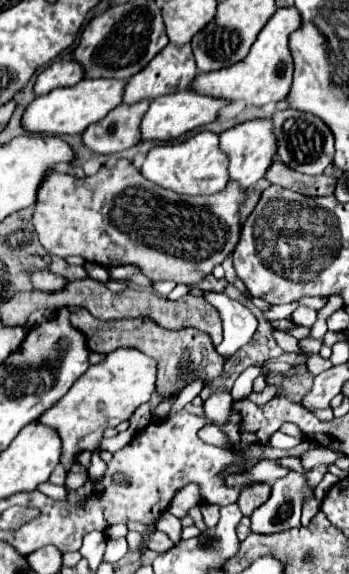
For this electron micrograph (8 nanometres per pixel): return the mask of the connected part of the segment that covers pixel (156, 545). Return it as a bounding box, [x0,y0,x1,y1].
[150,531,174,553]

